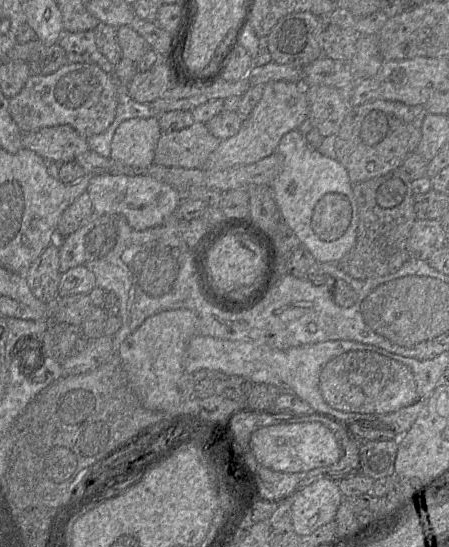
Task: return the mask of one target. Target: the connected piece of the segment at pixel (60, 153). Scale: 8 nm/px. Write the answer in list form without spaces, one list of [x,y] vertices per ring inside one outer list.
[[[69,125],[46,127],[22,135],[22,147],[34,151],[43,159],[51,159],[63,163],[73,162],[89,150],[88,140]]]

